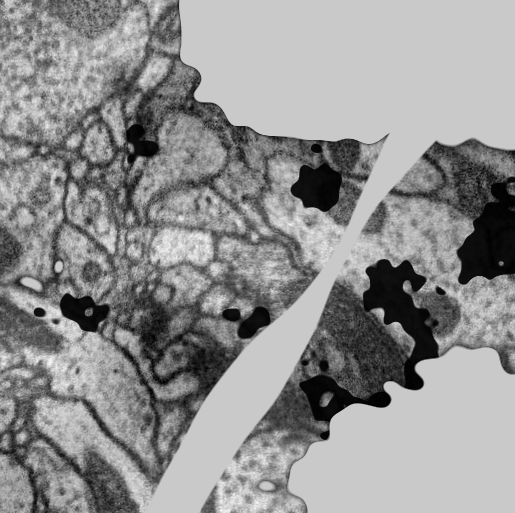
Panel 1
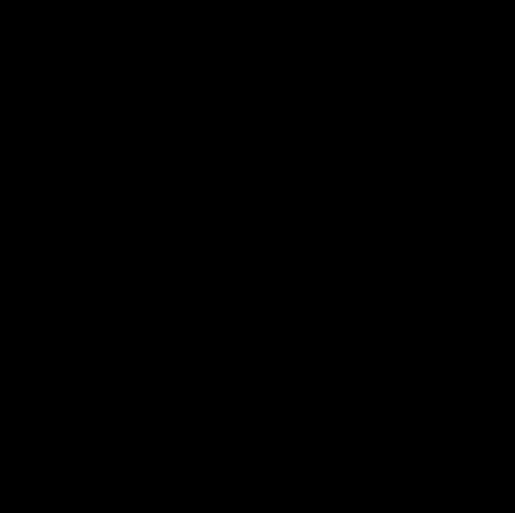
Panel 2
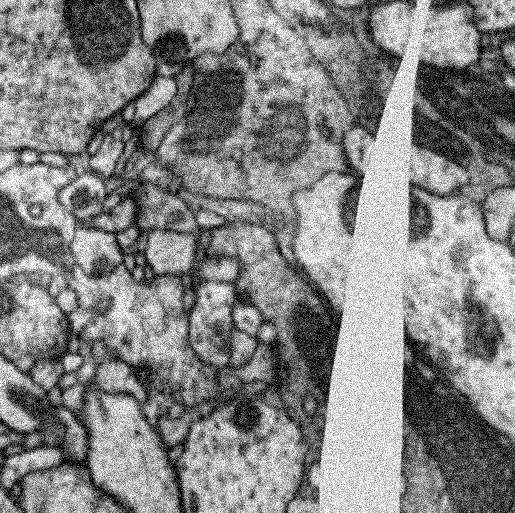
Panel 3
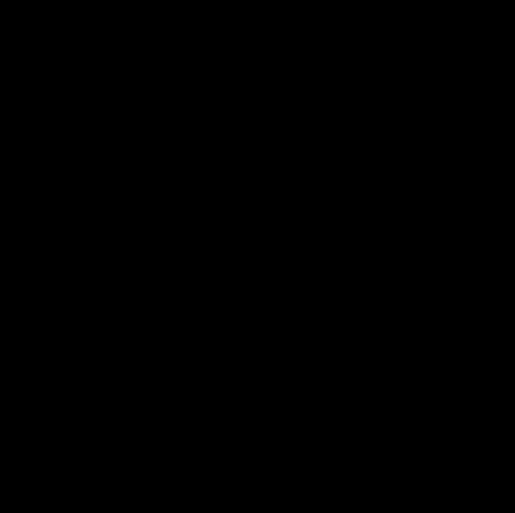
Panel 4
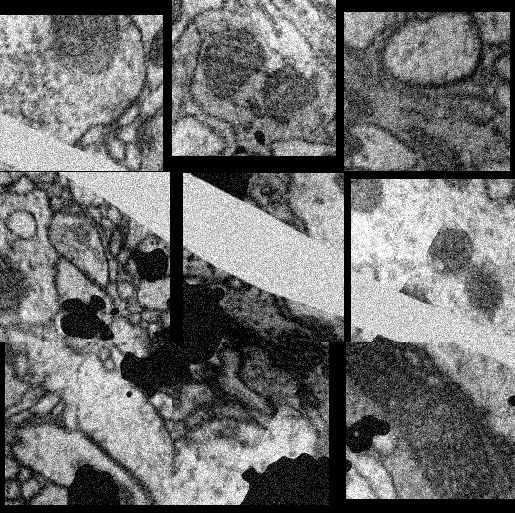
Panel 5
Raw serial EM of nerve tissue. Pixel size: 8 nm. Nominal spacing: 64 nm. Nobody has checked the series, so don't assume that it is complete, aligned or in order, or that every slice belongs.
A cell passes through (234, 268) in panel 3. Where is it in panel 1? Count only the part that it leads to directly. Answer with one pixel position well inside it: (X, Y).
(188, 284)

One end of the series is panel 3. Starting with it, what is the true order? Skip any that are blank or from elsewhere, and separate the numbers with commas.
3, 5, 1

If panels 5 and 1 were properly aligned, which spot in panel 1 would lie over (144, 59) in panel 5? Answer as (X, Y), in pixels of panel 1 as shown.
(151, 38)

